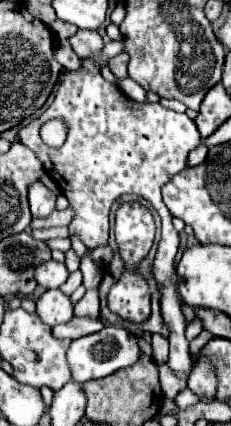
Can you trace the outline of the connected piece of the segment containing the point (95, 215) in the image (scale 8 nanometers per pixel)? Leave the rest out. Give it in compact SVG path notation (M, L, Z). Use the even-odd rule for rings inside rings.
M86 57L86 59L82 59L80 69L62 71L60 85L58 85L52 105L38 119L34 119L26 127L22 127L18 131L18 139L20 139L20 143L24 143L26 147L30 147L36 153L36 157L42 161L46 173L58 183L62 195L70 201L70 207L74 209L74 217L68 225L68 231L70 231L70 235L76 235L88 249L96 249L96 247L108 243L108 233L106 233L108 231L108 211L110 211L114 199L118 199L122 193L136 193L136 195L144 197L158 211L158 215L162 217L162 239L160 239L160 245L158 245L158 251L156 251L156 257L152 263L152 275L154 275L154 279L158 283L158 291L160 291L162 319L170 329L168 365L178 375L186 377L186 373L190 373L190 369L192 369L192 363L190 363L190 353L188 353L188 341L184 337L186 321L184 321L184 315L180 309L182 303L180 303L180 293L178 293L178 275L174 269L174 257L178 251L178 231L172 225L172 215L162 201L160 189L176 173L186 169L188 153L202 143L196 123L186 113L176 113L172 109L162 107L160 103L138 103L138 101L128 99L114 83L108 83L100 75L96 61L92 57ZM60 117L68 123L68 137L60 149L52 149L52 147L44 145L44 141L40 139L40 127L46 121L60 119Z

